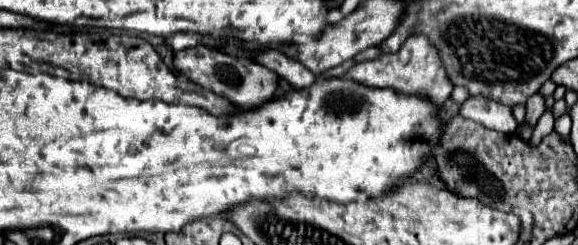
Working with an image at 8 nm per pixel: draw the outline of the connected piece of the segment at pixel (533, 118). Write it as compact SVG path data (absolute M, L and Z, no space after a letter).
M537 93L537 95L533 95L533 97L529 99L529 103L527 103L527 119L525 119L525 123L535 125L543 113L545 113L545 101L543 101L543 97Z

